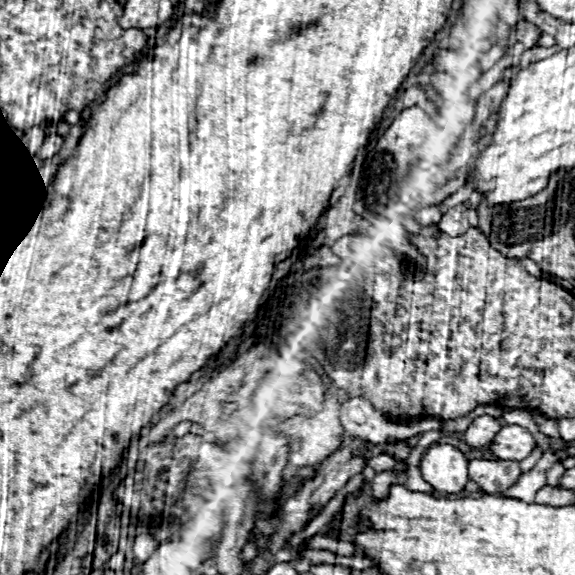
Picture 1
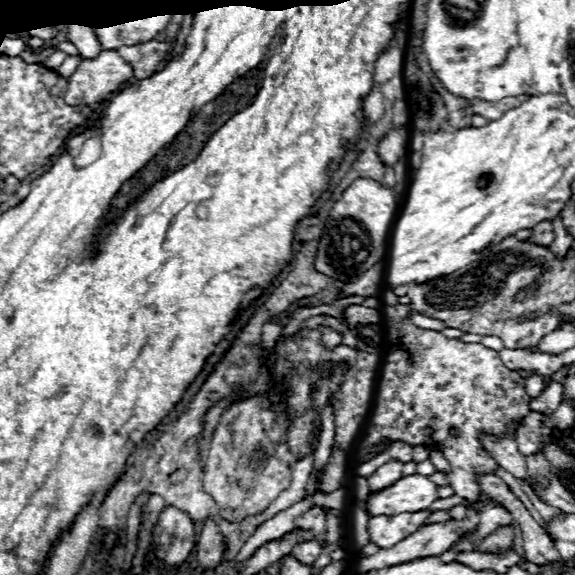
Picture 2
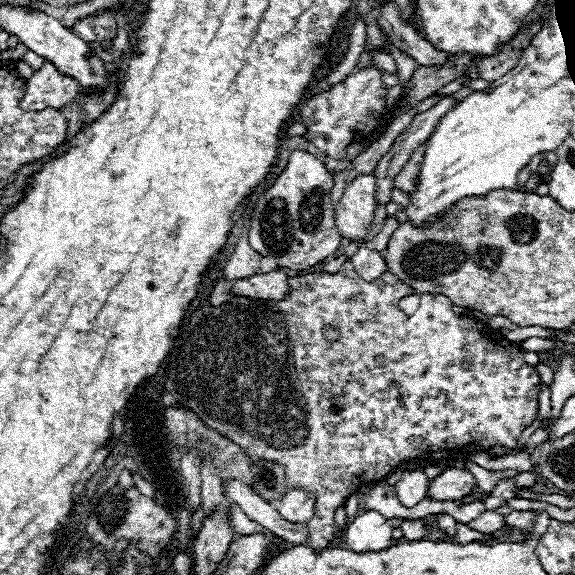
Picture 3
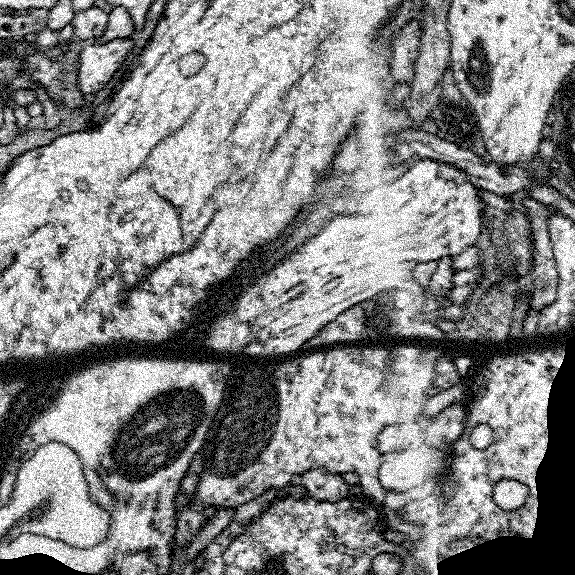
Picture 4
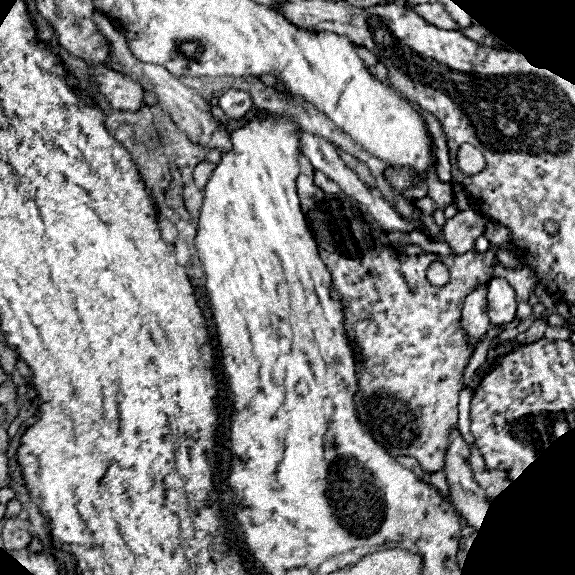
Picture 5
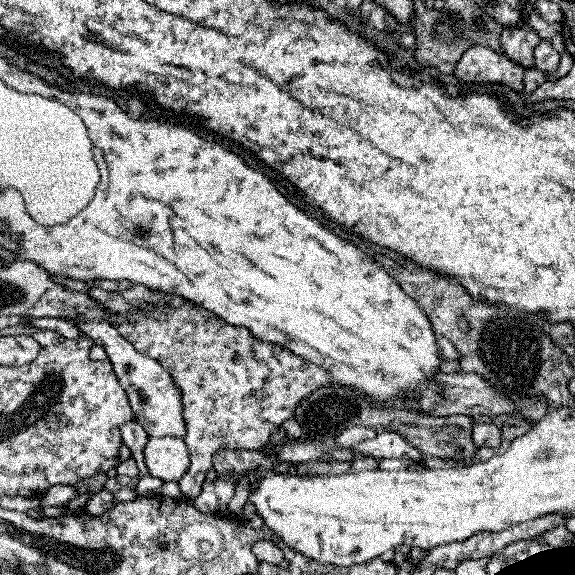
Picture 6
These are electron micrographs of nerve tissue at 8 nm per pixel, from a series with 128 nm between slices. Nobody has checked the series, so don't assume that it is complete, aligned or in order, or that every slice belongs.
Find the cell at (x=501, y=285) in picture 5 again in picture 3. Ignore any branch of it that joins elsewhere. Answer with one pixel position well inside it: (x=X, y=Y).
(x=371, y=532)

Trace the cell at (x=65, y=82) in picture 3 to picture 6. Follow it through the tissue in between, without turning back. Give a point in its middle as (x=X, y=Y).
(x=478, y=65)

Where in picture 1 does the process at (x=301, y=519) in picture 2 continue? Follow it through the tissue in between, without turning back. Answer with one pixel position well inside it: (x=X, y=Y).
(x=361, y=420)

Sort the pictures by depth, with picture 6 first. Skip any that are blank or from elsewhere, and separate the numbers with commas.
6, 5, 4, 2, 1, 3

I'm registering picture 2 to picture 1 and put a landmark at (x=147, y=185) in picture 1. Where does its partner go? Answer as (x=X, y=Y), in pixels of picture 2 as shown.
(x=86, y=237)

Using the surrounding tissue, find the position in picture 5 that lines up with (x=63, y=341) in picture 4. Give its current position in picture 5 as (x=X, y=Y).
(x=176, y=511)

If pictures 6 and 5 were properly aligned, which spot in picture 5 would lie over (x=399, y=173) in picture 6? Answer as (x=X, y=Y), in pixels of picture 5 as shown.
(x=135, y=348)

